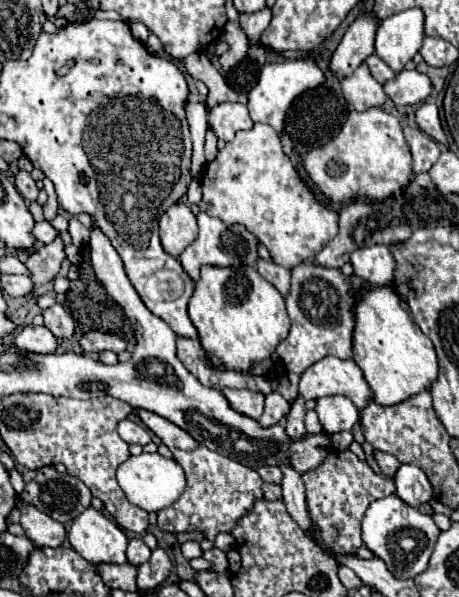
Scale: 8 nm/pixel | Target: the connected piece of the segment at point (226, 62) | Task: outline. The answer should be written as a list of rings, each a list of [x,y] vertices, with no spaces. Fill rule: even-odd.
[[[227,22],[225,24],[223,38],[229,44],[229,52],[219,56],[219,66],[221,66],[221,72],[227,74],[233,66],[237,66],[245,58],[245,54],[249,50],[249,40],[247,40],[247,36],[243,34],[243,30],[239,28],[237,22]]]

